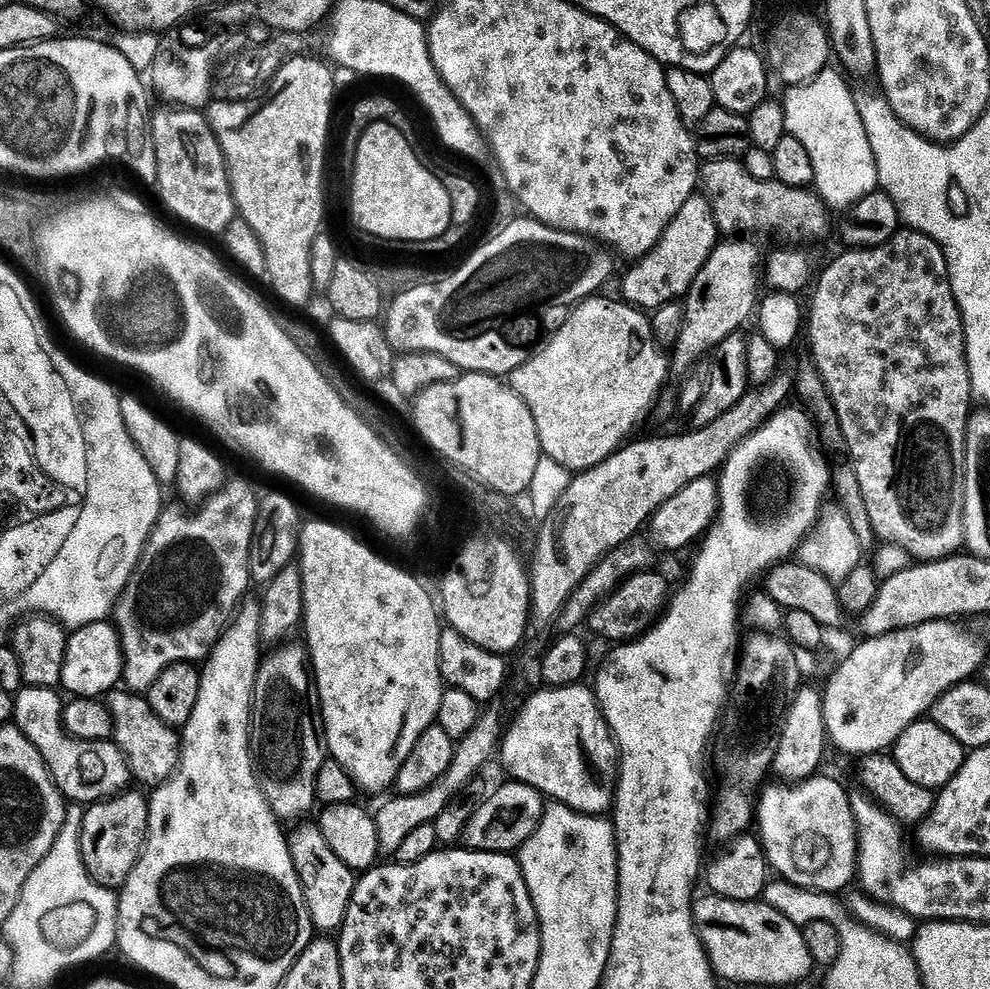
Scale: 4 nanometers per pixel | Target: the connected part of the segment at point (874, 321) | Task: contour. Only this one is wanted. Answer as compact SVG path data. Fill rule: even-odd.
M899 230L884 245L875 245L873 248L855 248L844 250L837 260L832 260L828 264L828 269L820 276L820 281L811 289L812 305L806 308L806 340L812 343L811 363L815 364L816 369L822 374L824 385L828 391L828 397L832 400L832 408L836 411L836 424L840 432L844 435L844 444L848 447L847 459L852 465L854 474L858 478L858 486L862 486L862 498L866 498L866 510L870 514L870 522L874 526L877 537L881 541L897 544L908 551L911 559L916 562L927 562L929 560L945 560L948 556L955 556L964 548L964 451L966 450L966 434L968 433L968 418L974 411L974 397L972 394L972 375L968 369L968 351L964 345L964 319L960 316L960 308L956 304L956 299L952 293L952 283L948 280L948 263L946 254L934 238L930 238L921 232L911 230Z

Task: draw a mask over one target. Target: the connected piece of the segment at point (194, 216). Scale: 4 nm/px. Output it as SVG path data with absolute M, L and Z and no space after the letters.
M160 106L150 116L150 135L156 155L156 182L164 204L180 220L185 220L192 228L200 232L223 234L237 219L238 205L232 196L232 186L228 182L228 170L220 143L216 141L214 130L208 124L208 117L203 111L179 106Z

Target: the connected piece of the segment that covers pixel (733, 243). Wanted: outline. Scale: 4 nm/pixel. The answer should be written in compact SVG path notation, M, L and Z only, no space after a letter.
M728 238L716 245L706 266L694 278L688 295L683 301L684 321L676 336L676 349L671 349L670 364L680 374L688 374L700 359L707 357L731 332L739 332L748 319L753 319L761 299L762 256L752 238Z

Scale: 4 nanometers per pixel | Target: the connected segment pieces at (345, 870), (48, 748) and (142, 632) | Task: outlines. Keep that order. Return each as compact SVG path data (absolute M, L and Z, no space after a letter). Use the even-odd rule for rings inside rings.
M316 822L301 823L288 839L288 849L292 851L292 861L302 886L304 901L312 919L312 927L320 934L336 934L346 918L350 898L356 889L357 873L334 854L328 842L322 836L322 830Z
M21 688L14 696L15 727L40 751L54 782L69 801L91 806L120 795L129 787L128 776L130 780L130 762L123 750L112 740L86 742L69 736L64 728L64 704L59 695L56 688Z
M229 479L195 510L184 508L168 506L161 511L136 571L114 609L114 623L124 651L123 683L137 694L146 694L158 682L158 674L170 666L207 661L216 643L228 631L252 584L250 550L260 509L255 490L244 480Z

